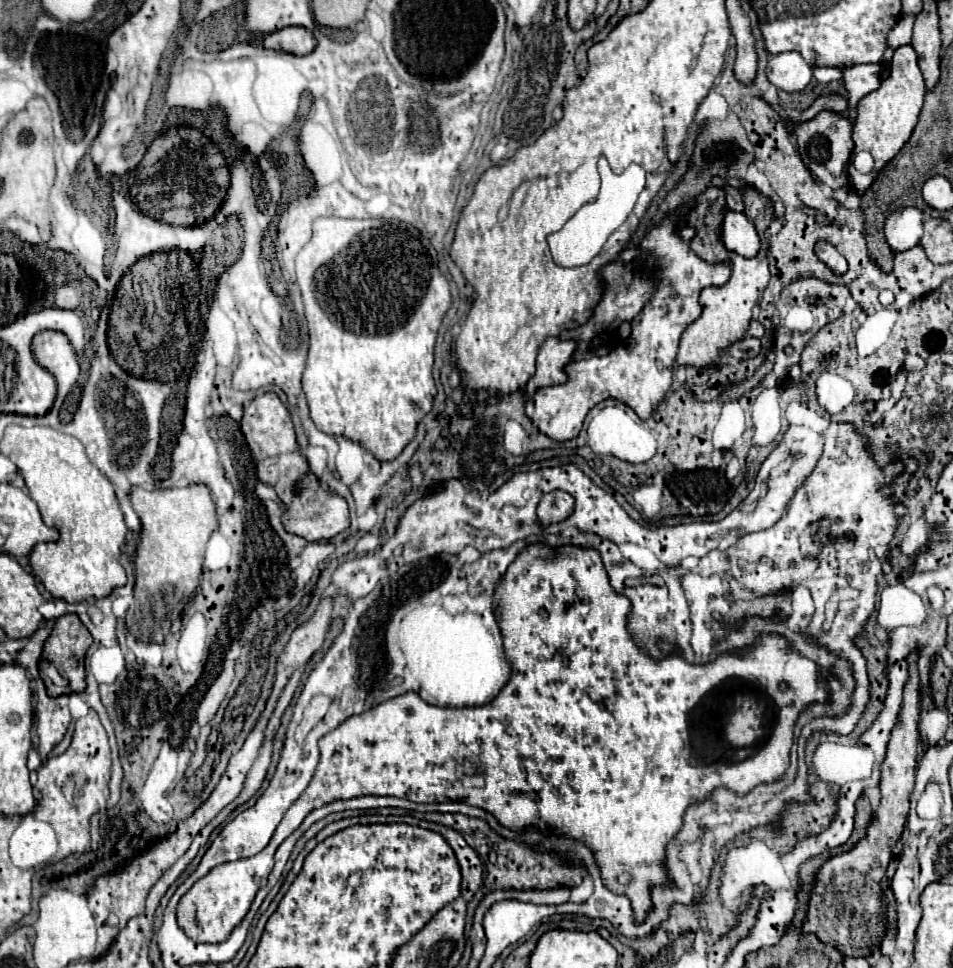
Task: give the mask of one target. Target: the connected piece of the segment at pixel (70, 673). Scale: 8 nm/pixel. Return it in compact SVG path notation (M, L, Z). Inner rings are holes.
M68 613L68 615L62 615L56 623L54 623L54 629L50 633L50 637L46 639L44 643L44 651L42 651L42 657L46 661L50 661L58 673L68 681L66 687L58 687L54 685L48 677L44 677L44 683L46 683L46 691L50 697L60 697L60 695L70 695L70 693L80 693L84 691L86 687L86 679L84 679L84 655L88 651L88 647L92 645L92 637L90 637L90 631L82 625L82 621L78 619L76 613Z

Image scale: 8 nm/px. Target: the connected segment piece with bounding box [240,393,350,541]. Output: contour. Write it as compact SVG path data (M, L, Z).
M276 393L258 395L250 405L246 405L240 425L252 457L256 459L258 479L272 485L286 505L284 527L288 533L296 533L308 541L328 541L350 527L346 501L338 495L330 495L326 489L320 489L318 479L308 469L306 457L300 455L290 413Z

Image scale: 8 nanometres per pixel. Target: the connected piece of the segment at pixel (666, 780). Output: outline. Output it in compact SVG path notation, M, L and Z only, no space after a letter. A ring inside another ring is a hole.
M544 537L538 539L538 543L530 543L526 545L518 557L510 563L510 569L506 569L506 573L502 575L502 579L498 581L498 589L494 591L494 611L498 617L498 625L500 625L500 633L504 639L504 653L506 653L506 661L510 663L512 675L508 679L508 683L500 689L500 693L486 703L484 707L462 707L462 709L454 709L454 707L436 707L426 703L418 693L410 691L398 697L392 697L380 705L376 705L374 709L368 709L366 713L360 715L352 715L346 721L342 721L342 725L338 725L334 731L326 733L320 739L320 763L316 769L314 779L310 781L308 789L296 799L296 803L286 811L284 819L280 821L280 825L276 827L270 843L254 857L248 859L238 859L226 865L218 865L214 867L206 877L198 879L192 889L180 899L178 903L178 925L180 929L194 941L198 943L222 943L232 929L244 919L244 915L248 913L258 889L262 885L266 885L266 879L274 867L274 853L278 849L278 845L302 823L302 819L316 807L322 807L334 799L352 799L352 797L362 797L362 795L394 795L394 797L404 797L416 803L438 803L438 801L462 801L466 805L472 807L480 807L488 813L492 813L500 825L522 833L528 827L540 829L542 833L554 833L554 835L564 835L570 839L576 839L580 843L584 843L596 859L596 865L600 867L600 875L604 885L618 893L618 895L626 895L632 903L634 909L634 921L644 921L650 913L650 909L654 909L652 903L652 889L654 887L674 887L672 879L668 877L666 871L666 847L668 843L676 837L676 833L682 829L682 817L686 813L686 809L690 805L702 803L704 799L710 799L712 791L718 787L730 789L736 795L746 795L748 791L752 791L754 787L762 785L762 783L774 783L778 779L784 777L784 773L788 771L790 765L790 747L794 741L794 723L798 721L798 715L810 705L810 703L826 703L830 699L828 691L824 689L824 679L818 673L818 665L812 659L806 659L800 651L796 651L790 641L778 633L762 633L756 637L754 645L744 647L736 653L722 653L716 657L716 661L712 663L688 663L678 651L670 653L670 657L658 659L654 661L650 655L642 653L642 649L638 649L638 645L632 639L632 633L628 631L626 623L628 623L628 615L630 615L630 599L616 593L608 581L606 569L602 565L600 553L592 547L576 547L576 545L562 545L562 547L550 547L546 543ZM780 683L786 683L786 689L780 689ZM746 693L758 693L758 697L762 697L764 701L770 701L770 705L774 705L774 721L770 721L770 735L766 737L766 741L762 741L762 745L758 745L756 753L744 761L734 761L734 753L722 753L722 733L726 733L726 725L730 723L730 713L734 713L734 705L738 705L738 697L746 697ZM446 739L456 739L460 743L460 747L468 747L470 743L480 743L480 751L482 755L476 757L464 757L462 759L452 759L446 749L442 747L442 743ZM622 873L630 875L630 883L620 883L618 877Z

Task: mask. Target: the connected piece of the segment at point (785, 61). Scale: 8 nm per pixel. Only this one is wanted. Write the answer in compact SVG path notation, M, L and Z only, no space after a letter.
M786 51L770 57L766 67L768 81L776 87L794 93L802 91L812 79L812 67L796 51Z

